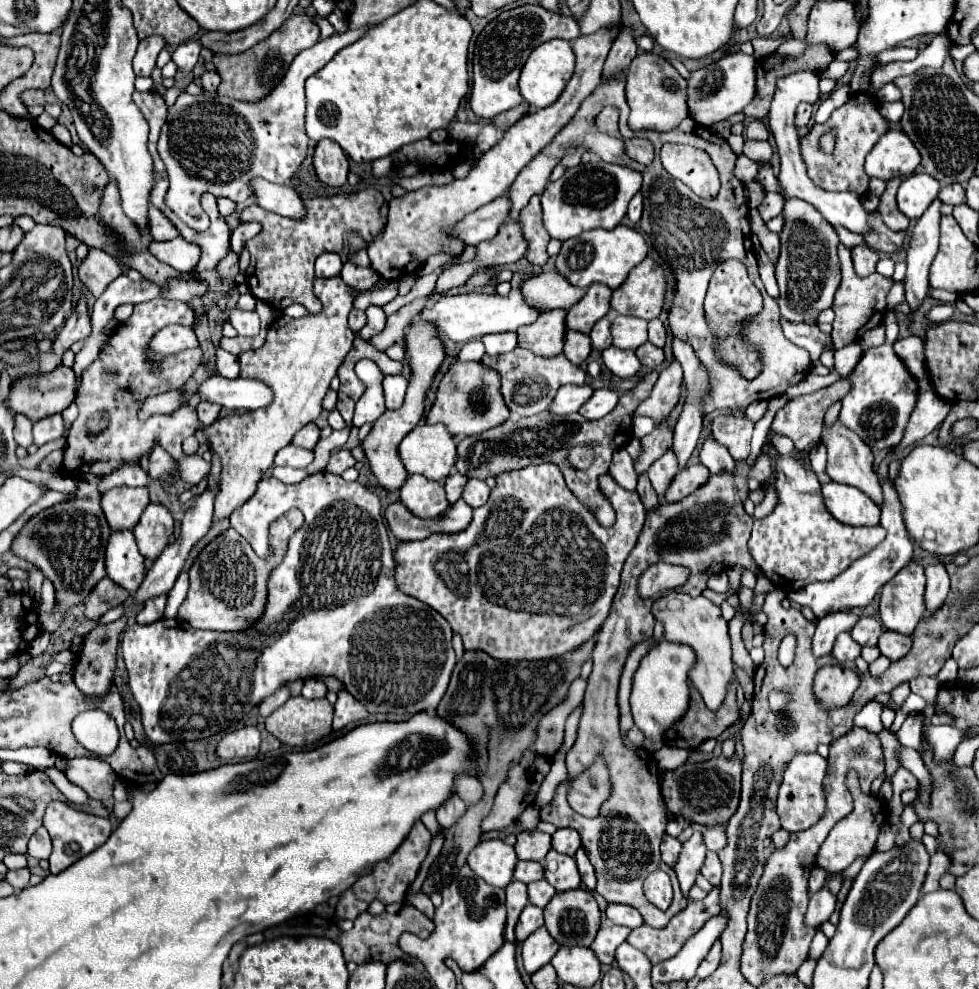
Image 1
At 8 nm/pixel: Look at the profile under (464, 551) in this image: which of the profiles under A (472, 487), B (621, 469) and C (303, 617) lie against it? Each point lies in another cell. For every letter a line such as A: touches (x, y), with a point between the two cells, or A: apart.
A: touches (484, 502)
B: touches (619, 483)
C: touches (416, 597)

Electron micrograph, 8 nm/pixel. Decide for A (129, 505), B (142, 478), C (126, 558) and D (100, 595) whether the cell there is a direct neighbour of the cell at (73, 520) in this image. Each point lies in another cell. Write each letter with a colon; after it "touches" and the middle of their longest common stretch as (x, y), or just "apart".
A: touches (104, 514)
B: touches (98, 486)
C: touches (104, 554)
D: touches (92, 588)

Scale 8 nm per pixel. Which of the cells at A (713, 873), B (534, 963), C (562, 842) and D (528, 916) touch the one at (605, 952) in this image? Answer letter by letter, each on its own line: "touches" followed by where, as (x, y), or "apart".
A: apart
B: apart
C: apart
D: apart

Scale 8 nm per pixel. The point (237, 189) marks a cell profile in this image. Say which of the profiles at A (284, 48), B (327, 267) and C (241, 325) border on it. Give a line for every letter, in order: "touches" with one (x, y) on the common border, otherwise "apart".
A: touches (276, 86)
B: apart
C: apart

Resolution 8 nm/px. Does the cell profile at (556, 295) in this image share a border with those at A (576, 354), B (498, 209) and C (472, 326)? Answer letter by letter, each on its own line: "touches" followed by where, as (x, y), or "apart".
A: apart
B: apart
C: touches (528, 303)

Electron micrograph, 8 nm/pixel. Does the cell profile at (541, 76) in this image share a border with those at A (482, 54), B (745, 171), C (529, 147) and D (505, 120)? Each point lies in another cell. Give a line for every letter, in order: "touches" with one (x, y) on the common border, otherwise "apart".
A: touches (528, 57)
B: apart
C: touches (566, 84)
D: touches (528, 103)

